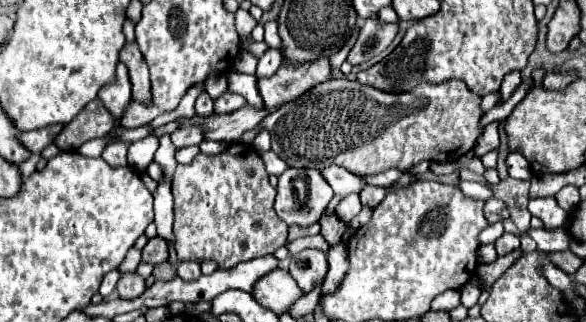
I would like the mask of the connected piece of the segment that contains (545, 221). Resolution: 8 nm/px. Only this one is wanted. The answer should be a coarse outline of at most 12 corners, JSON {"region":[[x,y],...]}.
{"region":[[532,198],[528,210],[542,220],[544,230],[556,230],[564,224],[566,212],[558,202]]}

